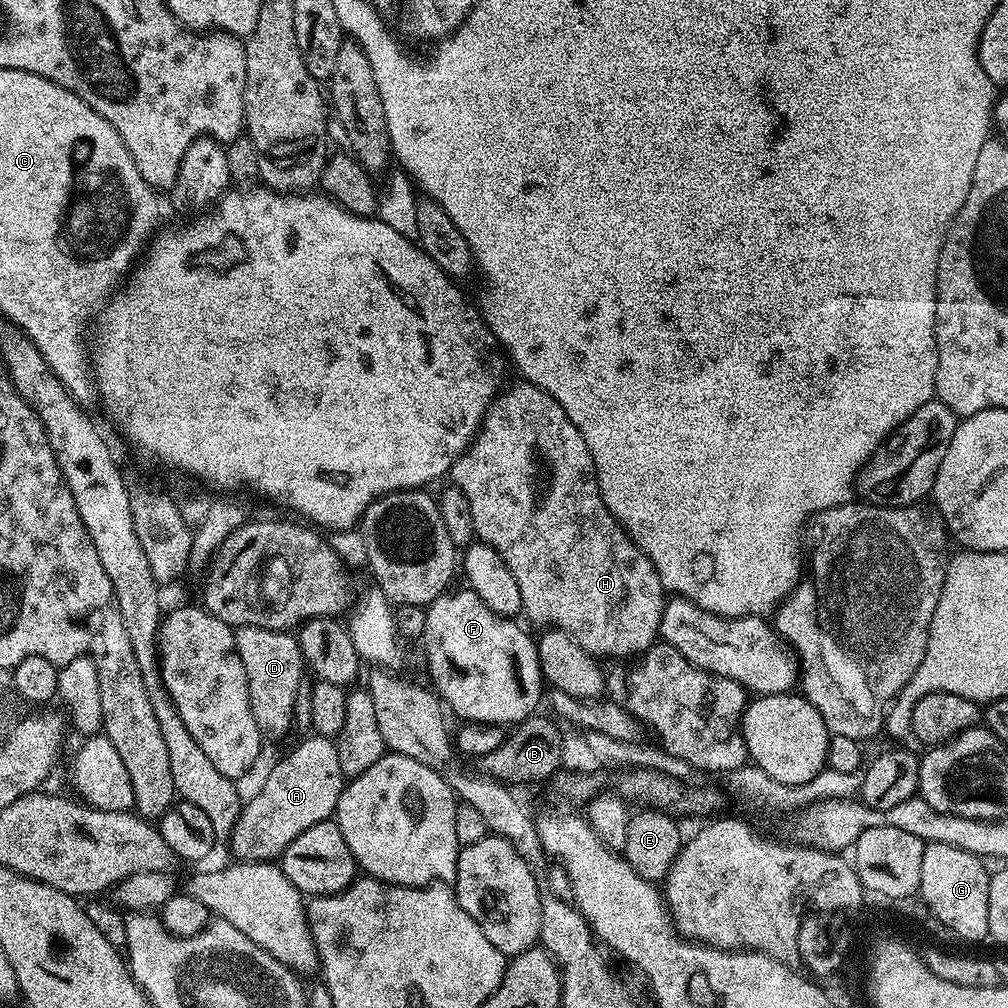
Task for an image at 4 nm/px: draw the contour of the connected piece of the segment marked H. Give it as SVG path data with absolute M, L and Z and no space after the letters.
M527 382L512 384L508 389L501 391L488 407L488 412L480 424L480 431L468 450L456 459L452 466L450 480L460 487L464 500L468 503L468 516L472 519L472 528L476 531L475 539L482 544L490 545L498 554L502 554L502 560L506 566L510 566L510 574L514 574L514 582L518 582L518 591L522 594L524 603L523 615L529 616L540 626L561 628L563 632L569 632L591 656L605 658L604 656L633 656L639 657L648 651L653 644L657 643L660 635L660 623L666 603L666 593L662 582L658 578L658 570L646 558L646 554L639 546L628 537L628 531L620 525L620 522L610 514L606 502L602 502L602 494L596 477L594 458L582 438L582 434L566 418L566 410L558 406L558 402L546 390Z

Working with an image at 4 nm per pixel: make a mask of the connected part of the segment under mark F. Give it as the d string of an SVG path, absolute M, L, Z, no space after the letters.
M449 590L433 604L427 605L422 643L428 655L428 664L432 667L431 687L446 705L447 711L461 716L461 721L515 726L539 709L536 707L540 704L540 695L546 692L536 640L528 637L527 630L519 628L515 619L494 614L494 610L490 610L478 594L463 591Z

